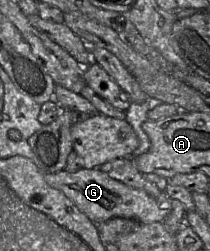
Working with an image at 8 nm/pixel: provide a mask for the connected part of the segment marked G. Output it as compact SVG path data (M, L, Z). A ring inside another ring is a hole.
M81 168L73 173L62 170L45 174L44 179L49 186L65 194L82 213L96 224L110 218L128 218L149 224L162 222L169 213L168 209L159 206L156 198L141 189L130 187L111 178L99 168Z

